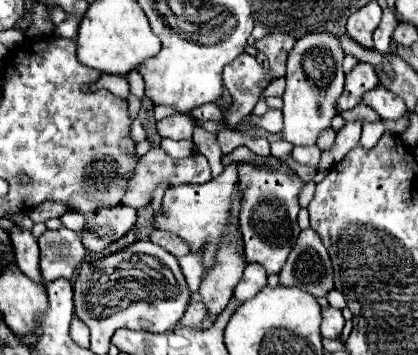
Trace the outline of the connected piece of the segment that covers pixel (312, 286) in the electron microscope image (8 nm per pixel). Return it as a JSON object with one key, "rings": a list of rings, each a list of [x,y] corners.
{"rings":[[[312,228],[300,232],[288,262],[278,276],[282,286],[296,286],[314,298],[324,298],[334,288],[330,256]]]}

